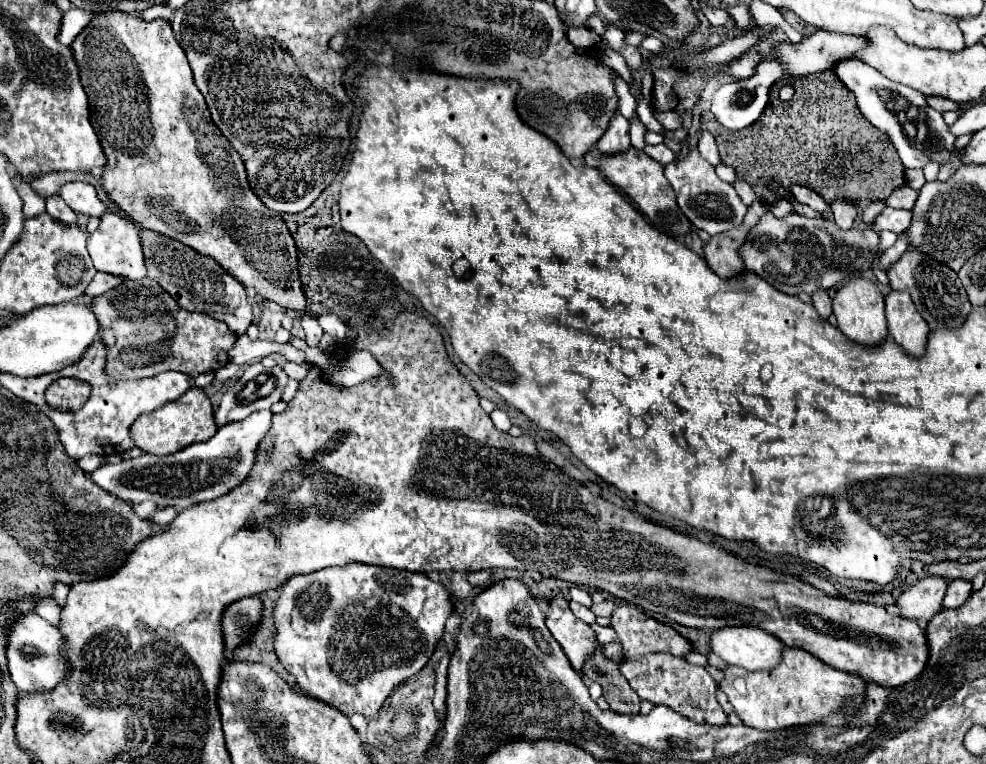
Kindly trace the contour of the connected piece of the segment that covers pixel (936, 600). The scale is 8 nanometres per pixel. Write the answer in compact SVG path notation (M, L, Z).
M944 577L920 579L898 597L896 605L900 609L900 615L922 623L930 621L936 613L942 611L942 599L946 595L946 587L948 579Z

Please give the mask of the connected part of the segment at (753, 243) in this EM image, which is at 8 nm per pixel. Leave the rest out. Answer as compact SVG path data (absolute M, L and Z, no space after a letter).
M766 213L760 223L752 227L740 255L750 271L768 281L772 287L786 295L816 293L820 289L832 289L844 285L856 273L872 267L878 255L878 233L872 229L848 229L840 231L836 223L826 219L808 219L802 215L788 215L784 219Z

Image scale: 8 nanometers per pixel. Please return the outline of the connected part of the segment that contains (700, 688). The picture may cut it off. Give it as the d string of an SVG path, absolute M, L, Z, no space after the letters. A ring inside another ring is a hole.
M660 653L654 657L642 657L642 661L622 661L620 671L624 673L624 677L628 677L632 689L640 695L640 699L646 699L654 705L668 705L676 713L696 723L728 725L728 715L722 711L714 695L716 683L704 667L696 667L690 665L686 659L668 657Z

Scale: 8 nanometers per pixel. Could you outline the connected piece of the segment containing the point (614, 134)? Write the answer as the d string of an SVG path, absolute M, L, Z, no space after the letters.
M616 113L616 117L610 121L610 127L606 129L602 141L596 143L598 151L602 155L618 155L618 153L626 153L632 143L630 143L630 123L626 117L622 117L620 113Z

